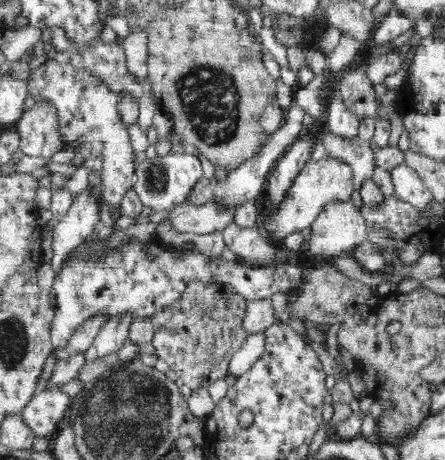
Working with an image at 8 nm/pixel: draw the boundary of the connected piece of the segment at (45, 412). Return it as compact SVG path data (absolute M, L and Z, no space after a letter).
M58 388L40 390L22 409L21 419L39 437L49 438L58 428L58 422L69 414L70 404L76 399Z

